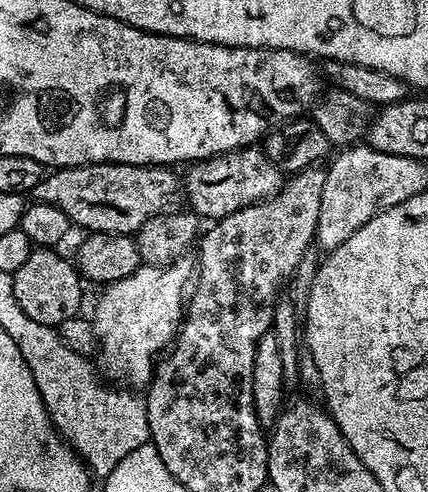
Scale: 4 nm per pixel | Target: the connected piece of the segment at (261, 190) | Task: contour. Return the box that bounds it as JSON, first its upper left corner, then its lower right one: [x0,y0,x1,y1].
[183,146,283,222]

